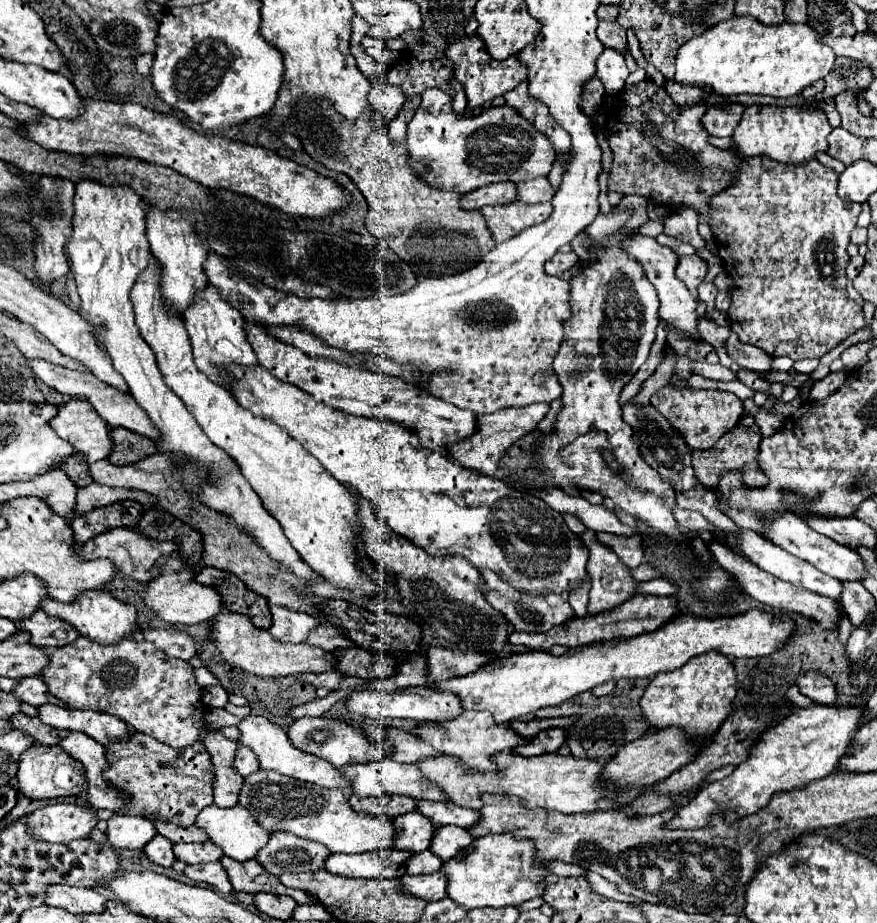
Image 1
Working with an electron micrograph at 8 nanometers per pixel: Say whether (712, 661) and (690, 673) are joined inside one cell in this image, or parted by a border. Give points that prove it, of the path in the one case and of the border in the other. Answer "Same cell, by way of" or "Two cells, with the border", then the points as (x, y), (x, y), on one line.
Same cell, by way of (691, 669)

